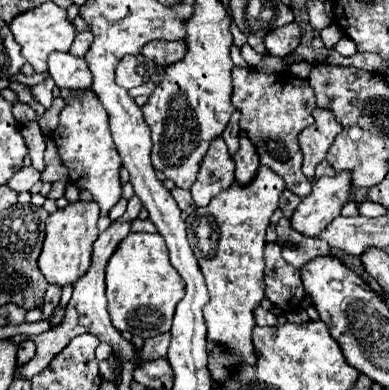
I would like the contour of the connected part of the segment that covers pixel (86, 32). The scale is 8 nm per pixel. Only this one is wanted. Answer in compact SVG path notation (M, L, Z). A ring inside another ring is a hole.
M76 16L76 18L74 18L74 26L76 26L76 38L74 38L74 42L72 42L70 54L82 58L82 56L88 52L88 48L90 48L90 44L92 44L94 36L92 36L92 32L90 32L90 28L88 28L88 24L84 22L82 16Z

